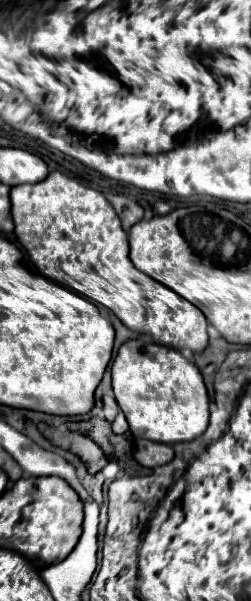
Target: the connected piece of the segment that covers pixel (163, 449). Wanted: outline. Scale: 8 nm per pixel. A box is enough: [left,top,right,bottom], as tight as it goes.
[134,440,174,468]

